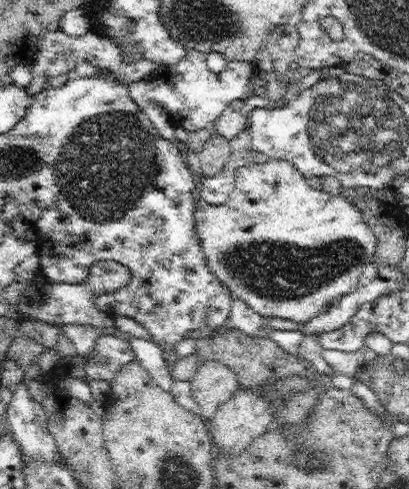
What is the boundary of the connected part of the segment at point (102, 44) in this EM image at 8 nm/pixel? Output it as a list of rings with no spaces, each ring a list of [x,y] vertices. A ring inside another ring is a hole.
[[[61,29],[50,31],[41,37],[39,51],[30,63],[32,80],[28,87],[28,93],[34,96],[39,94],[48,77],[55,77],[67,72],[73,73],[75,65],[81,60],[89,61],[91,65],[95,65],[99,70],[107,71],[111,75],[121,73],[121,67],[123,67],[121,47],[101,33],[89,31],[81,37],[73,37]]]

